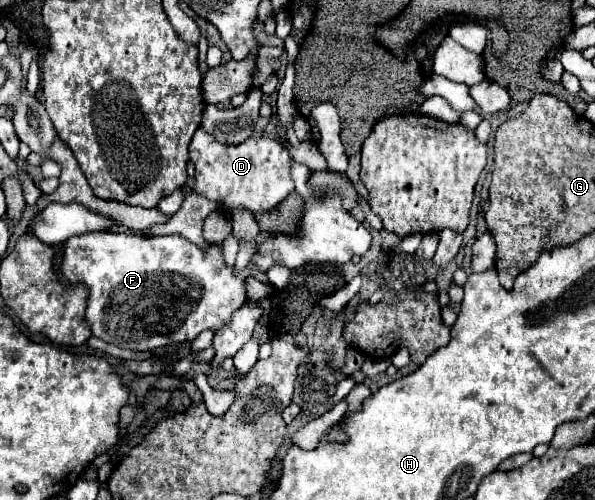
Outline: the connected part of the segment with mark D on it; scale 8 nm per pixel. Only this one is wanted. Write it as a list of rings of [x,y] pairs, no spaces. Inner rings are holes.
[[[198,127],[190,141],[190,159],[195,167],[194,191],[220,201],[222,211],[246,207],[254,215],[264,213],[278,207],[280,201],[294,189],[290,177],[290,153],[280,141],[250,137],[242,145],[224,145]]]

